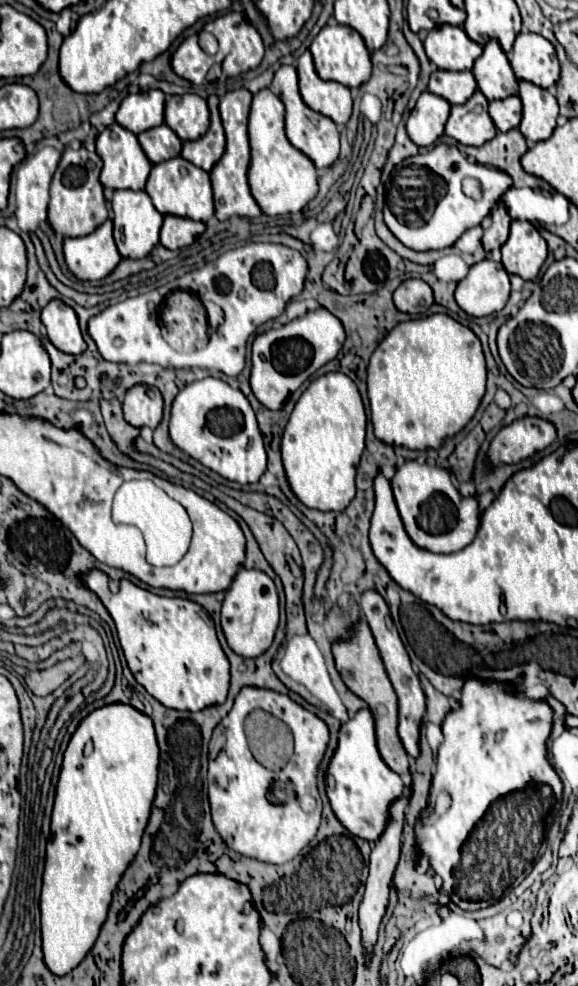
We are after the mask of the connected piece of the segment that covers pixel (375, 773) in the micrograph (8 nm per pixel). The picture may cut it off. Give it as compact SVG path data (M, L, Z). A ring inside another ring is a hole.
M359 710L349 722L345 722L341 726L341 734L339 734L339 746L329 762L329 776L333 778L333 782L327 782L327 796L331 802L331 808L335 812L335 816L339 818L339 822L353 834L359 836L367 842L375 842L379 840L379 836L385 832L387 824L389 824L389 808L391 804L403 794L405 784L401 780L399 774L395 774L381 758L379 750L377 750L377 738L375 738L375 720L371 716L369 710Z

